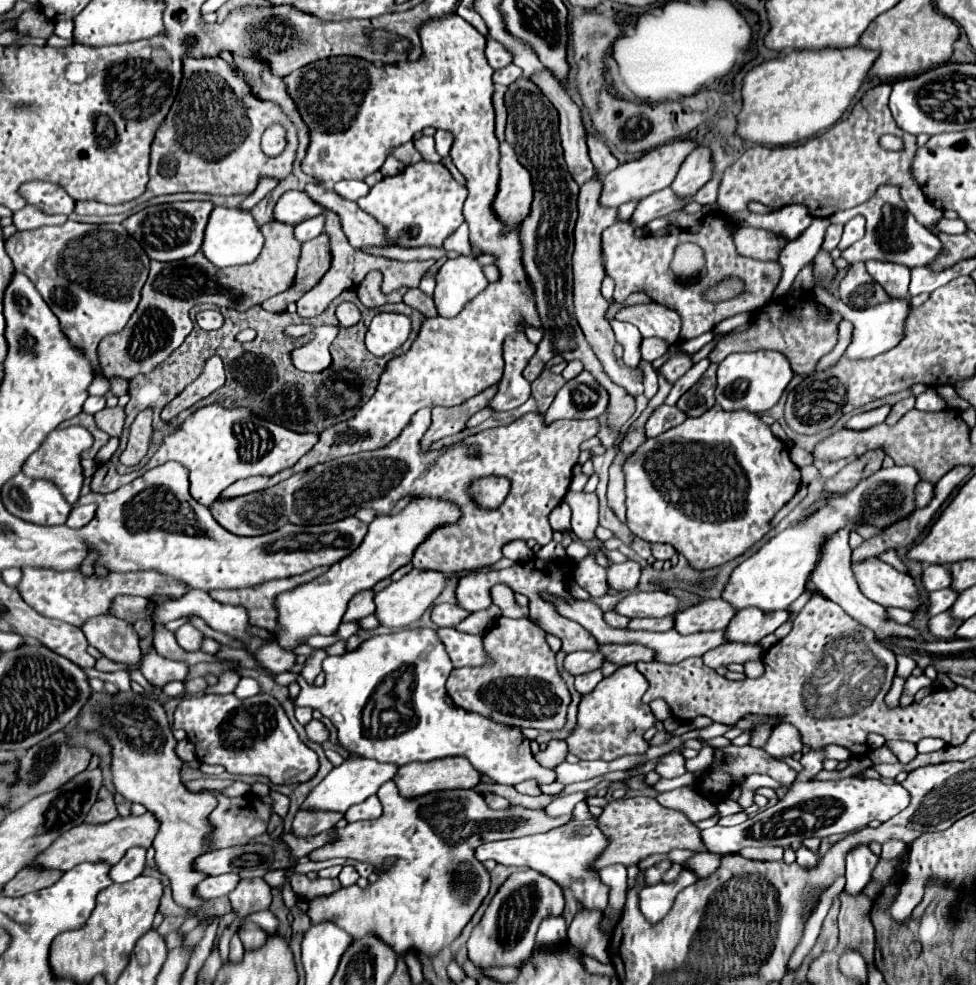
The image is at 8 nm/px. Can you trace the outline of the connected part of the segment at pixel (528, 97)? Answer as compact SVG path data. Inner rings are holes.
M518 78L512 82L504 96L508 122L506 122L506 142L518 154L518 162L528 168L534 186L534 200L530 206L528 218L522 222L522 246L524 246L524 268L528 278L534 284L538 312L544 324L544 338L538 344L536 354L524 368L524 378L534 382L540 372L544 370L546 362L560 354L566 362L578 358L584 362L584 368L590 370L596 380L608 390L610 404L608 404L608 424L616 430L634 414L634 398L616 386L602 370L600 360L588 346L572 306L572 252L574 252L574 224L576 224L576 198L578 198L578 184L568 174L566 162L562 158L562 146L558 136L558 112L550 104L550 100L540 92L540 88L526 80Z

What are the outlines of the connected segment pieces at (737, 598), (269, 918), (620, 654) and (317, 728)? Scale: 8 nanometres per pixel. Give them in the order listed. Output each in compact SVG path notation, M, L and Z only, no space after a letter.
M892 466L888 470L878 470L870 478L862 480L854 490L838 498L828 498L828 506L824 506L804 522L786 528L770 542L766 542L754 556L736 566L722 590L722 598L730 606L734 606L734 610L744 610L750 606L764 612L786 610L804 592L810 580L810 572L818 562L820 544L826 536L846 526L848 520L868 522L876 528L884 528L908 516L916 508L914 486L918 484L918 480L920 478L912 466Z
M269 910L253 913L243 920L243 923L245 922L252 922L257 924L269 935L274 934L279 926L278 920Z
M602 644L600 652L604 654L608 662L618 664L618 666L640 662L640 660L648 662L654 658L654 652L640 644Z
M310 720L306 724L306 734L308 734L310 740L314 740L318 744L322 744L324 740L328 740L328 728L320 720Z

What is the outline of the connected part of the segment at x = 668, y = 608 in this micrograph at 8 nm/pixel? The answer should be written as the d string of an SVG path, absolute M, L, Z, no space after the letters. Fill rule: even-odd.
M662 590L656 592L632 592L628 596L624 596L616 608L618 614L628 616L628 618L636 618L636 616L668 616L668 614L676 614L680 610L680 600L672 594L666 594Z

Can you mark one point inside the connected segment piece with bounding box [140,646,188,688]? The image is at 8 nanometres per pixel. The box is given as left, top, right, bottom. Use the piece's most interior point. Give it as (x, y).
(157, 670)

